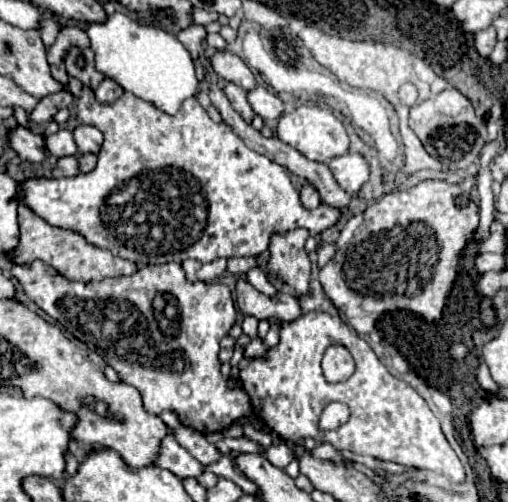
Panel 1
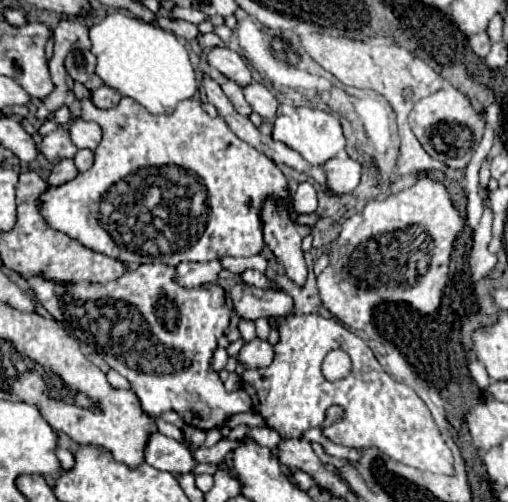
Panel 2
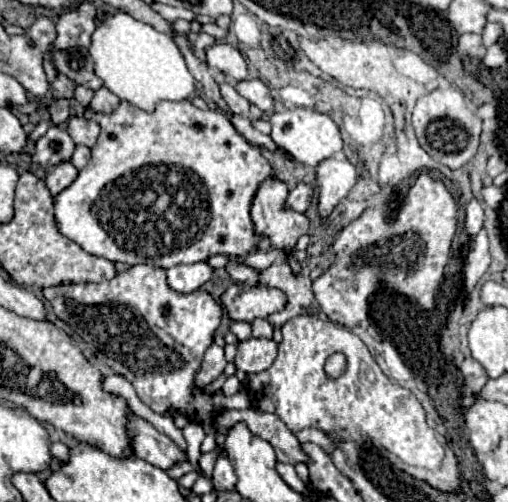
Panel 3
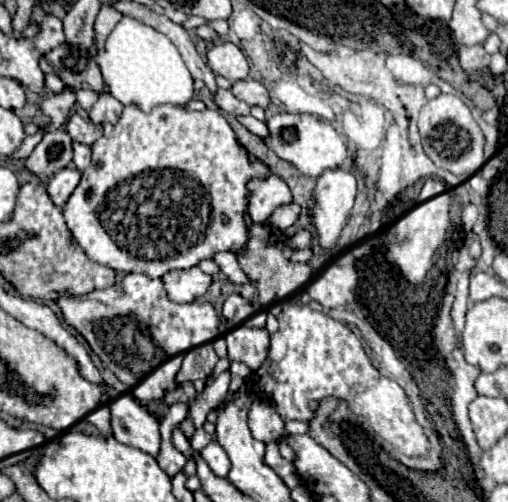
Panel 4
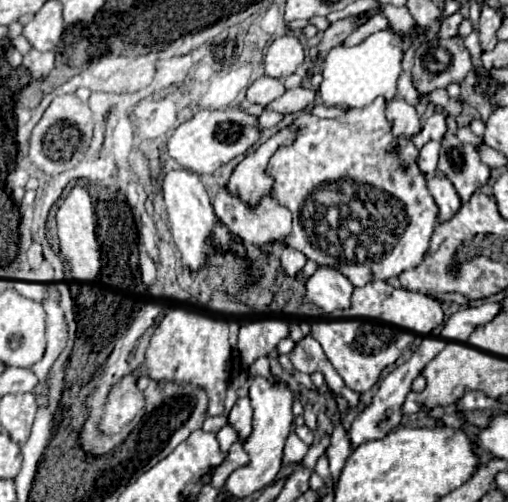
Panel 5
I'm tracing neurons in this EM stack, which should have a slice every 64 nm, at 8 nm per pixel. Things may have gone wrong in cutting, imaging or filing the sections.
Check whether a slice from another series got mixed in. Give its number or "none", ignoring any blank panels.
none

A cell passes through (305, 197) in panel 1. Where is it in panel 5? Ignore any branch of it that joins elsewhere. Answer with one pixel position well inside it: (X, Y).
(267, 225)

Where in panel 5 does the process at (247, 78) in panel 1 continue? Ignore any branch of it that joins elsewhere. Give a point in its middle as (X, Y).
(285, 55)

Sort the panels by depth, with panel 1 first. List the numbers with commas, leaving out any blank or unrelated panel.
1, 2, 3, 4, 5

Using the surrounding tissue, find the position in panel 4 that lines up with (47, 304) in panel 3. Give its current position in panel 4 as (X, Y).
(53, 313)

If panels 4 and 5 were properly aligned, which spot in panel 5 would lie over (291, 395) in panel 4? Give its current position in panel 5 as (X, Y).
(212, 391)

